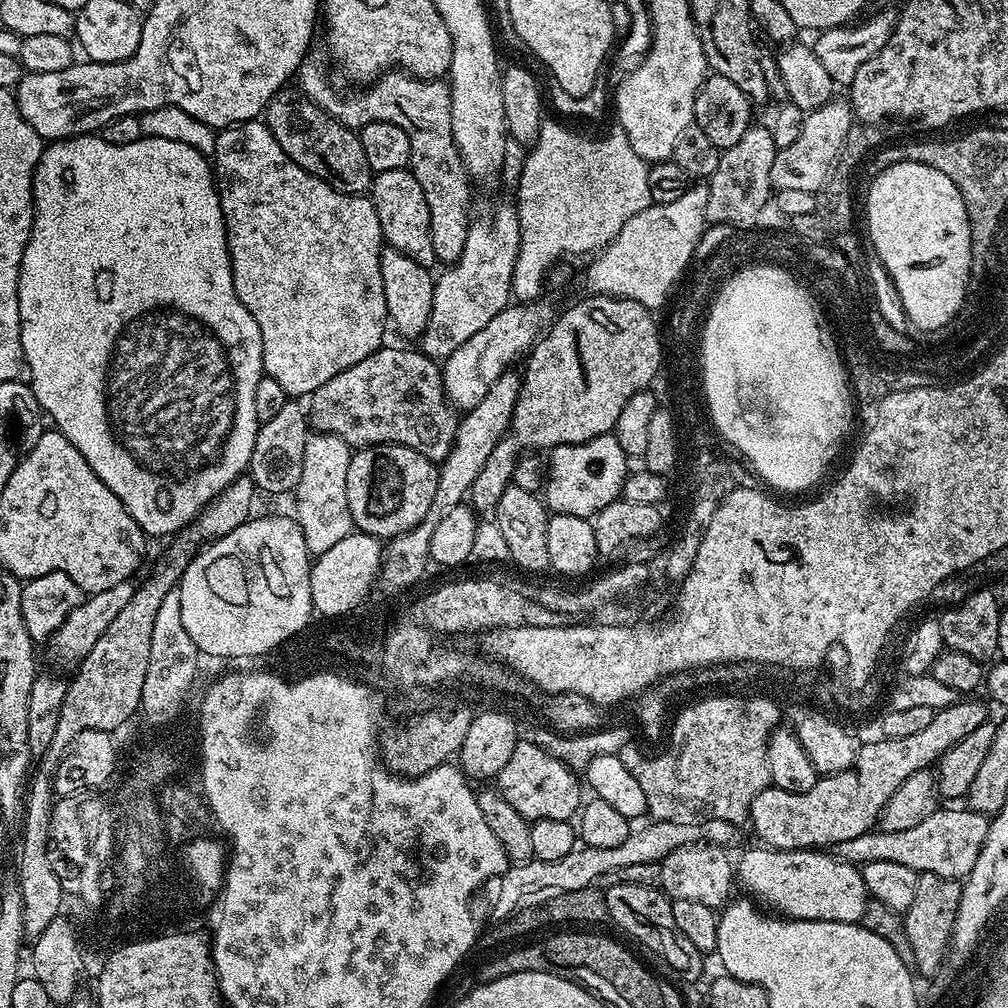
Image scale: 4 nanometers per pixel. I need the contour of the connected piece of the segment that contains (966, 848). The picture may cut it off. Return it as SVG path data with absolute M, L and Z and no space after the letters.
M960 806L937 807L934 814L910 830L873 830L858 834L858 838L849 838L835 845L835 855L857 866L870 862L898 862L902 866L910 866L910 870L918 873L938 874L942 878L963 881L970 870L974 870L974 862L978 862L982 842L986 842L989 817L983 812L973 812L967 806L956 807Z

